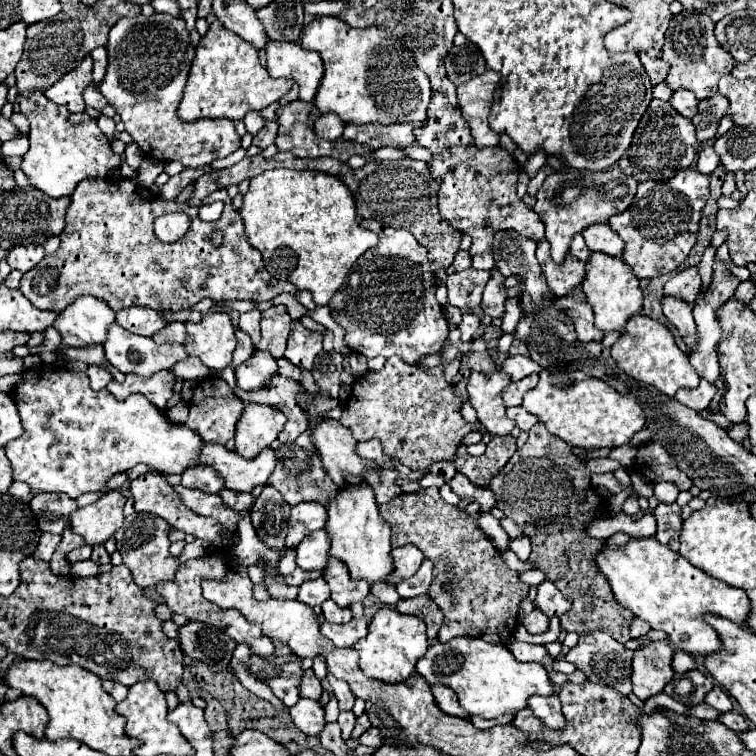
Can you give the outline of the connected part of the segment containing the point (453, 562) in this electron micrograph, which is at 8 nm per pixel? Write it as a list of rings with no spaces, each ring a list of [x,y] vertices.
[[[421,488],[413,494],[399,494],[379,506],[383,520],[391,526],[391,546],[415,544],[433,566],[429,596],[445,614],[439,642],[455,636],[475,636],[491,644],[503,644],[517,626],[519,602],[529,594],[529,586],[509,570],[491,544],[489,536],[477,526],[477,514],[447,504],[437,488]]]

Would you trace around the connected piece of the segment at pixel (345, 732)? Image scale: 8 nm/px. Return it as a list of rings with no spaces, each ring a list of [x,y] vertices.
[[[349,710],[349,712],[341,712],[339,714],[339,726],[341,726],[341,736],[345,740],[351,738],[351,732],[353,732],[353,726],[355,726],[355,714]]]

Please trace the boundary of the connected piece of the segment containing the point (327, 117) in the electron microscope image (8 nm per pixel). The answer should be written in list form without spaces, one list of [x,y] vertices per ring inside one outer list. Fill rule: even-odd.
[[[323,114],[315,122],[315,136],[323,140],[337,140],[343,134],[345,124],[335,114]]]

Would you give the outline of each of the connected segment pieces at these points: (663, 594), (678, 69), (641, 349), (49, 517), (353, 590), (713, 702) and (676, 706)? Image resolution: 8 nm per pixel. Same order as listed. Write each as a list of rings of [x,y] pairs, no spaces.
[[[633,538],[623,550],[607,546],[605,552],[597,556],[597,566],[609,580],[615,598],[653,630],[663,630],[669,642],[683,652],[707,656],[721,650],[719,636],[705,622],[705,614],[715,614],[747,628],[751,606],[741,588],[733,588],[705,574],[655,538]]]
[[[683,10],[671,18],[661,54],[665,62],[669,62],[669,74],[665,82],[671,86],[671,90],[687,88],[697,96],[697,100],[711,98],[717,92],[719,78],[729,74],[736,62],[731,54],[727,54],[727,50],[719,46],[713,30],[715,24],[711,22],[711,18],[699,10]]]
[[[637,314],[627,320],[625,332],[611,346],[611,356],[627,376],[645,384],[653,384],[667,396],[675,396],[679,388],[699,386],[699,374],[691,366],[689,354],[679,350],[679,346],[675,344],[675,336],[669,332],[669,328],[643,314]]]
[[[35,494],[29,502],[31,512],[35,514],[39,528],[51,534],[61,534],[63,528],[69,524],[71,514],[79,508],[73,498],[65,494]]]
[[[329,558],[323,578],[331,588],[331,600],[343,608],[349,608],[353,602],[363,602],[369,594],[369,584],[363,580],[353,582],[347,566],[335,558]]]
[[[713,686],[713,690],[709,690],[709,692],[707,692],[705,702],[707,702],[709,706],[713,706],[715,710],[719,710],[719,712],[729,712],[729,710],[733,708],[733,704],[731,704],[729,696],[727,696],[727,694],[725,694],[725,690],[721,690],[719,686]]]
[[[659,692],[655,698],[649,698],[647,702],[645,702],[645,710],[647,712],[653,712],[655,708],[669,708],[669,710],[675,710],[675,712],[679,712],[679,714],[689,714],[689,708],[685,708],[685,706],[681,706],[681,702],[677,702],[677,700],[671,700],[667,694],[663,694],[663,692]]]

